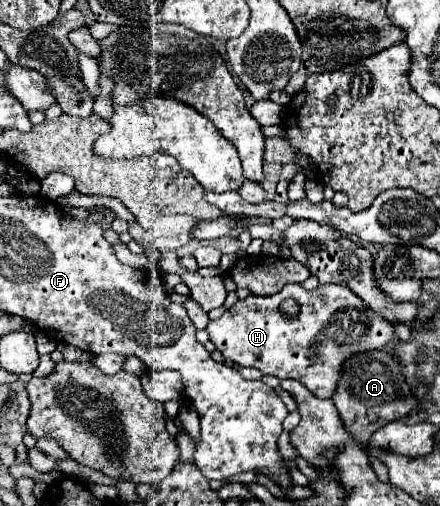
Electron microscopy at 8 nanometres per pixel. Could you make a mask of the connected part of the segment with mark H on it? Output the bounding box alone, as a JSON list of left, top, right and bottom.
[206,284,396,398]

